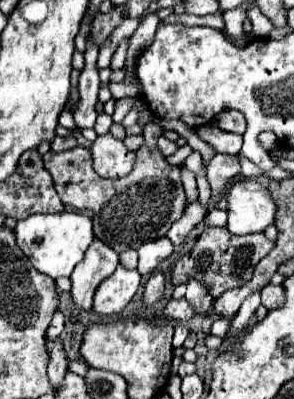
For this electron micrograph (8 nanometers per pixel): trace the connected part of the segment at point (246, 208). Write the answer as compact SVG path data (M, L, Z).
M239 178L239 182L231 188L227 202L227 230L231 230L231 234L243 236L265 232L267 226L275 224L277 204L271 198L271 192L257 180Z

